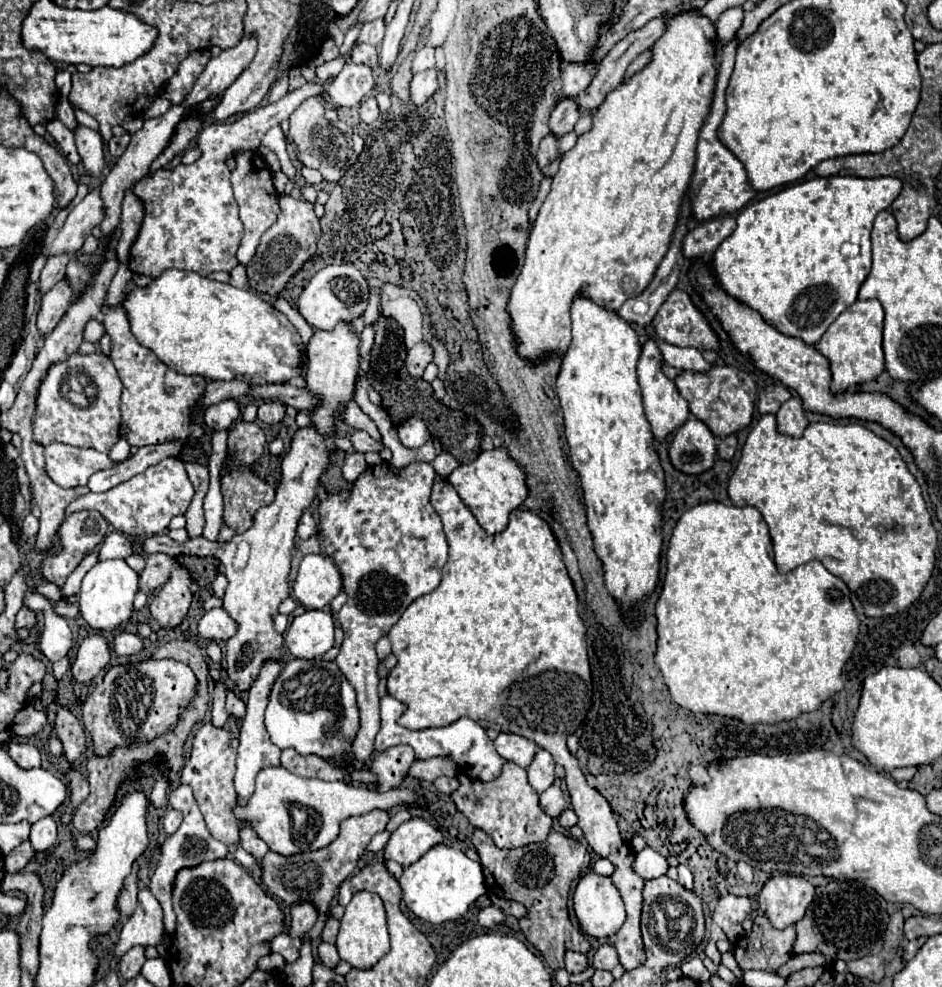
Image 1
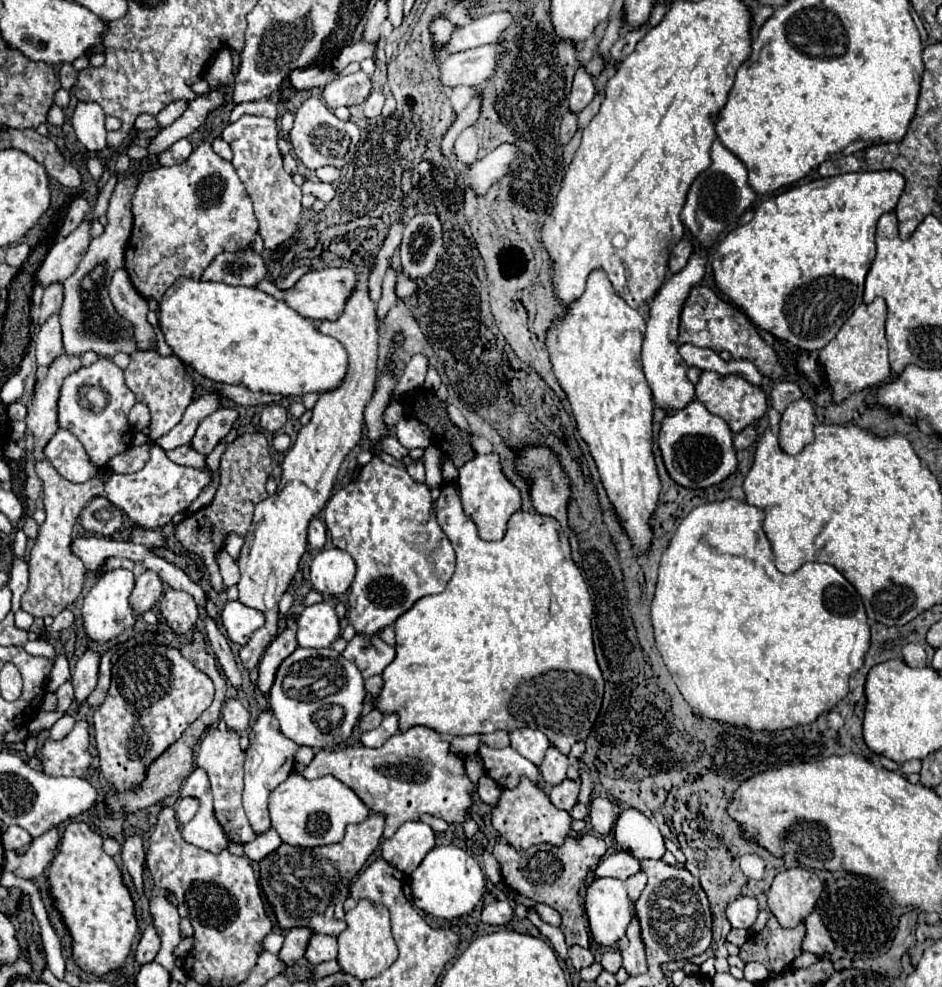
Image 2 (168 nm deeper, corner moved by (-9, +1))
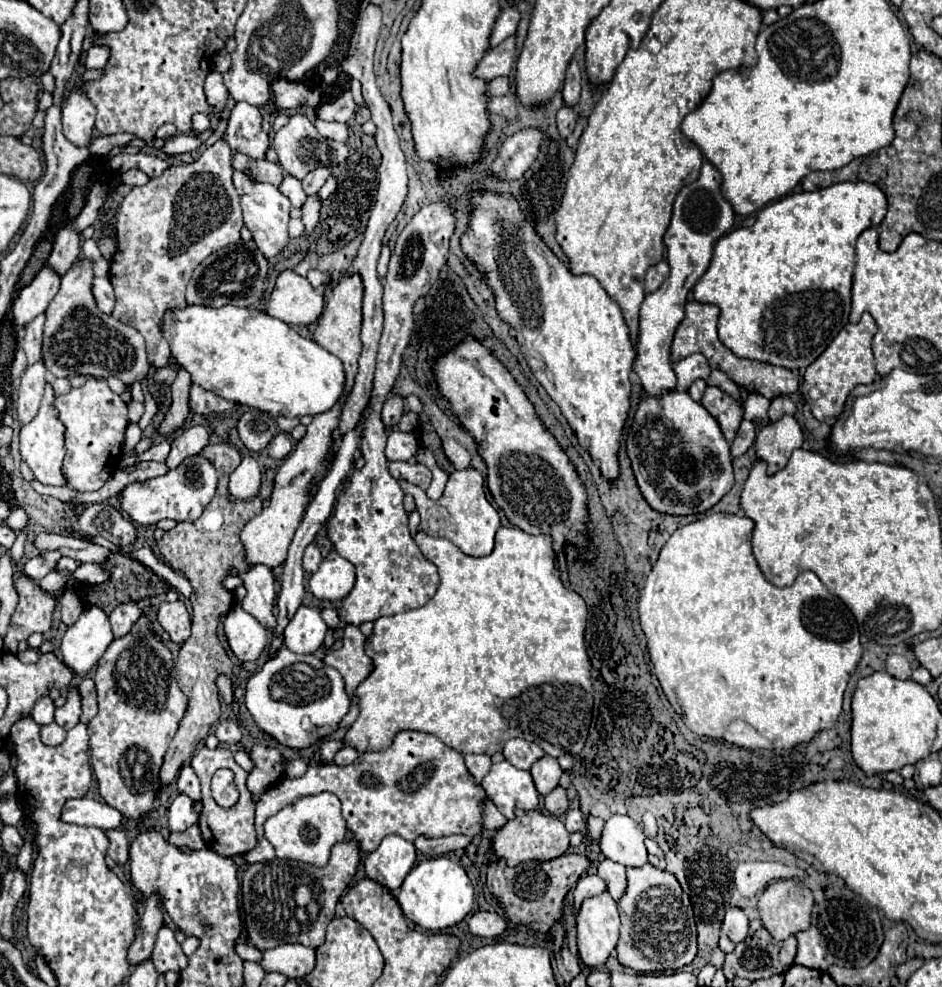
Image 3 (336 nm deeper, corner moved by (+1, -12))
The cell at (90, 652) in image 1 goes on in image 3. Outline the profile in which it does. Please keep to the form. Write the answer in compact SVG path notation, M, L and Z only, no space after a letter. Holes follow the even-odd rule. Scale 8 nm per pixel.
M71 687L67 693L67 703L55 709L55 723L69 731L79 723L79 717L81 717L81 695L75 687Z

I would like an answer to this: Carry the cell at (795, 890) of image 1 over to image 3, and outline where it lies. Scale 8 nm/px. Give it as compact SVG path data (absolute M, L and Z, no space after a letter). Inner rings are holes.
M779 879L769 883L759 897L759 913L763 927L773 939L787 939L811 925L813 895L799 879Z

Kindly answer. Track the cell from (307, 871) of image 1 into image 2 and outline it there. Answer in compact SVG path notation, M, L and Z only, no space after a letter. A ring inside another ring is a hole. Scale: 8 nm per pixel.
M371 814L361 824L347 826L345 838L337 844L317 848L281 844L259 862L259 884L275 912L281 930L303 926L317 934L339 936L347 928L343 902L349 896L349 884L379 846L383 824L385 818L381 814Z

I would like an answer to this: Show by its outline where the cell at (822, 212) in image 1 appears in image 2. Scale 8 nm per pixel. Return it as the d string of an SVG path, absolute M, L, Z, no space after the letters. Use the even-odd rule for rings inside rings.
M895 170L851 172L793 186L765 200L749 224L731 230L713 254L717 288L729 296L763 330L805 352L825 348L853 310L861 304L863 282L875 258L875 226L881 214L891 212L905 188Z

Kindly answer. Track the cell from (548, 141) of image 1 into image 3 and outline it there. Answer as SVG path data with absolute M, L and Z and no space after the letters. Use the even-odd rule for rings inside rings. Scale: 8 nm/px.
M563 105L557 113L557 131L559 131L559 135L565 139L567 135L573 133L575 125L577 125L577 111Z

